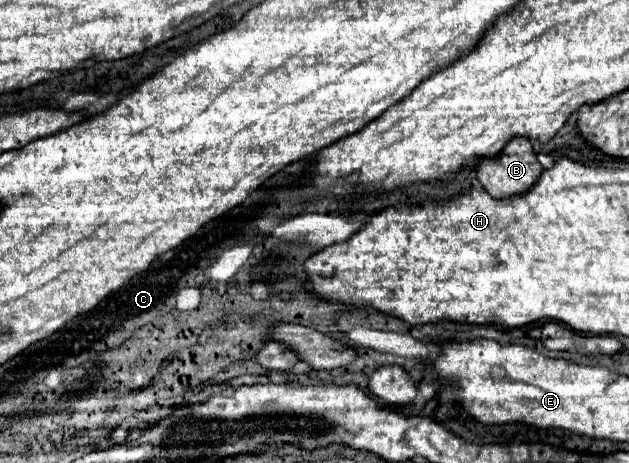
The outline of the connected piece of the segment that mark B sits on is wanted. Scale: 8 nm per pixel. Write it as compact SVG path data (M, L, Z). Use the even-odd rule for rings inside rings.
M527 138L509 142L499 158L481 160L477 178L493 198L511 198L527 192L541 176L533 146Z

